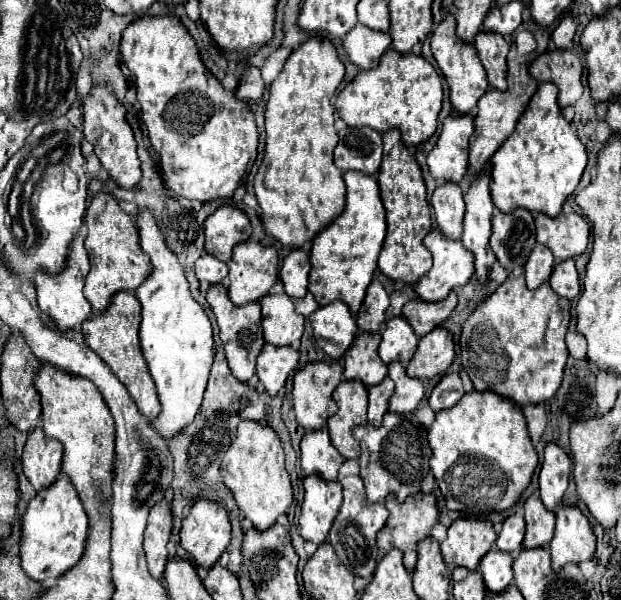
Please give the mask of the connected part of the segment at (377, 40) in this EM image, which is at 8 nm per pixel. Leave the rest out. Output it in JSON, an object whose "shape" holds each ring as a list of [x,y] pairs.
{"shape":[[[355,24],[343,42],[343,48],[347,52],[347,58],[359,68],[369,70],[379,64],[381,54],[389,48],[389,34],[369,30],[363,24]]]}

